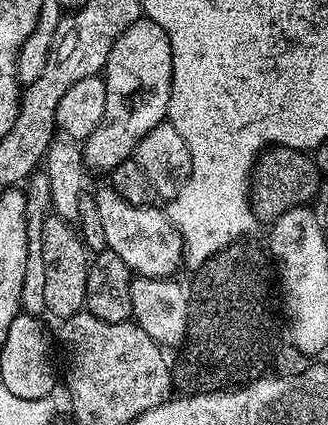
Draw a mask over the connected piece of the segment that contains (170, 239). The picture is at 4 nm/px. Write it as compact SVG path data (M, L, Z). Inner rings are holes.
M110 186L98 189L94 199L102 218L102 231L106 233L107 251L118 254L136 276L172 278L177 275L176 267L181 267L184 254L184 240L169 220L167 211L160 209L159 212L156 206L130 206Z

